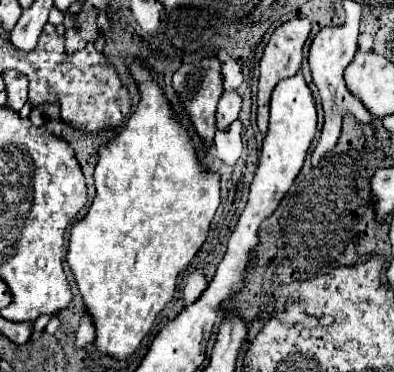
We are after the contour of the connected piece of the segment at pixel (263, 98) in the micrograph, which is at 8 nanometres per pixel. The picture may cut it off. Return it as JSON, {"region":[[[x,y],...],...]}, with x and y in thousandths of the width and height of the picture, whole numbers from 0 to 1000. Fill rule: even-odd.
{"region":[[[744,48],[723,65],[713,65],[693,86],[683,118],[673,124],[673,140],[668,140],[668,156],[662,156],[662,172],[657,172],[662,210],[657,210],[657,242],[652,242],[652,339],[668,360],[678,355],[678,339],[683,339],[683,263],[688,263],[688,247],[693,247],[693,237],[708,215],[734,210],[734,204],[759,194],[769,118],[774,118],[784,86],[789,86],[789,54],[784,48]]]}

